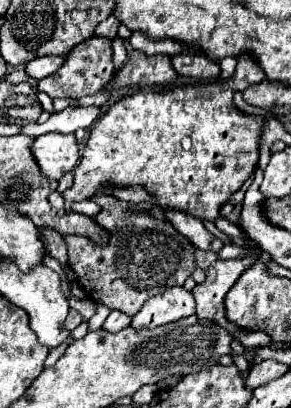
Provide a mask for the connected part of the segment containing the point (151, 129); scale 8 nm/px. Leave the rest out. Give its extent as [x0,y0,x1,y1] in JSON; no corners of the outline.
[62,57,262,221]

